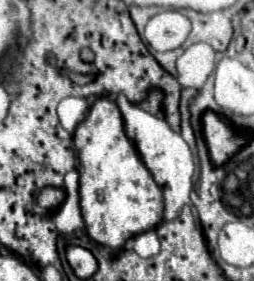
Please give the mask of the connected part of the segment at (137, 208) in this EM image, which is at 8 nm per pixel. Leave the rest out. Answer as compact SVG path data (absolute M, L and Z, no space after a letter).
M100 96L90 106L90 112L74 130L74 146L80 160L80 208L90 238L110 248L122 248L128 238L152 230L162 222L162 190L126 136L116 102Z

